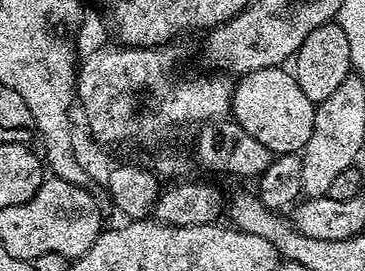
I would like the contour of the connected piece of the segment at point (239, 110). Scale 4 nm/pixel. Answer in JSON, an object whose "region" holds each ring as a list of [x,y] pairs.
{"region":[[[282,66],[265,68],[247,72],[239,80],[242,81],[234,84],[234,97],[230,100],[234,123],[248,130],[256,142],[264,142],[272,154],[301,153],[308,138],[312,138],[316,106],[304,95],[304,90],[300,90],[293,71]]]}

